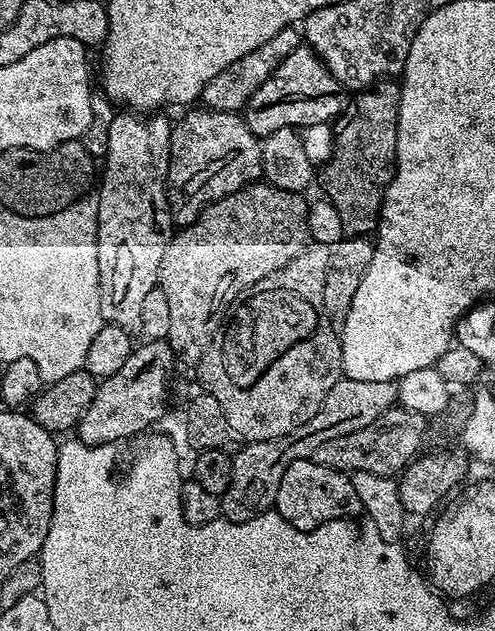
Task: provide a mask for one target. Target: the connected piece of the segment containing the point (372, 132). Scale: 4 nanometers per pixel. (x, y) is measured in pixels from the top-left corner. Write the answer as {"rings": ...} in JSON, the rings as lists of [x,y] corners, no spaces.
{"rings":[[[387,79],[370,89],[356,92],[349,105],[350,112],[342,118],[343,126],[338,126],[334,134],[331,159],[322,166],[326,200],[331,201],[341,215],[347,237],[366,237],[376,232],[377,227],[357,227],[353,219],[353,197],[363,195],[367,189],[387,189],[395,175],[393,147],[397,147],[399,90],[400,86],[394,80]]]}

